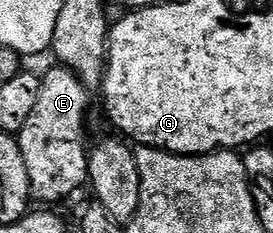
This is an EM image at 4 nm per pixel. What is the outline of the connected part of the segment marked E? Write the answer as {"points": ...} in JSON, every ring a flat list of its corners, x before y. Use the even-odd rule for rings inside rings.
{"points":[[57,64,48,74,40,77,38,104,30,111,30,119,20,129,18,140,22,159,26,159,26,175,30,175,30,187,33,198,40,201,64,201,71,193,76,193,86,185,86,170,90,144,84,138,84,120,88,117,88,97,90,90,84,86,82,79,72,69]]}

